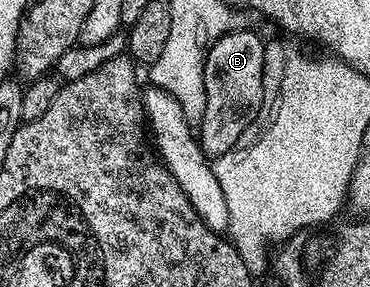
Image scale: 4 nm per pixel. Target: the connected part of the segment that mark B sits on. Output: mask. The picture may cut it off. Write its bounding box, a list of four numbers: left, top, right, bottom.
[196,30,266,160]

